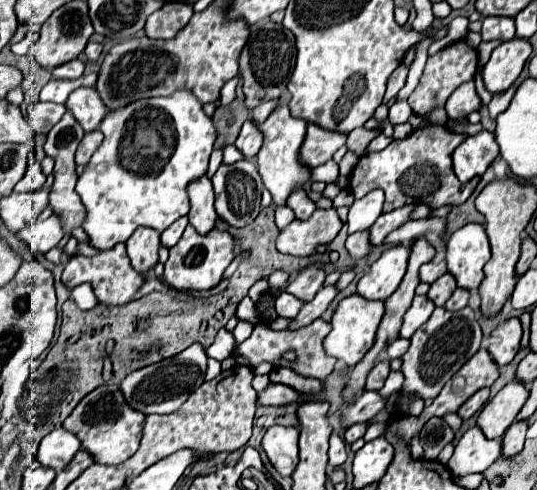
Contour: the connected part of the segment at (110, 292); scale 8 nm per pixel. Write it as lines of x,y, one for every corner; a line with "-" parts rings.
117,244
117,248
111,248
109,252
101,252
101,254
93,256
93,258
71,256
69,262
65,264
63,274
61,274
61,282
69,290
87,282
87,284
91,284
99,304
103,304
103,306
117,306
117,304
125,304
125,302
131,300
131,296
143,284
143,278
137,276
137,272
133,272
133,268
129,264
129,258
127,258
125,244

